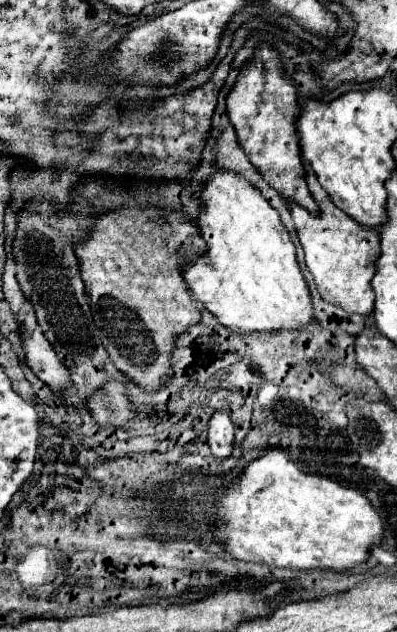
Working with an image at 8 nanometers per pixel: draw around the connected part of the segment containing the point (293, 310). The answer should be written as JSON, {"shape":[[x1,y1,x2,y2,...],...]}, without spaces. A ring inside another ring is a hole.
{"shape":[[216,169,214,175,204,183,202,191,200,191,200,215,198,215,198,229,200,229,200,235,202,239,206,241,206,253,192,259,190,263,184,263,180,269,182,269,182,277,190,289,190,295,200,301,212,315,218,317,218,321,226,327,230,327,232,331,238,331,238,333,250,333,250,331,272,331,272,329,300,329,304,325,308,325,314,317,312,317,312,301,310,301,310,291,308,291,308,285,300,273,300,267,296,263,296,251,294,251,294,243,290,241,290,233,286,231,286,227,282,225,280,221,280,215,270,207,270,203,260,195,260,191,256,191,256,187,252,187,240,173,234,173,230,169]]}

